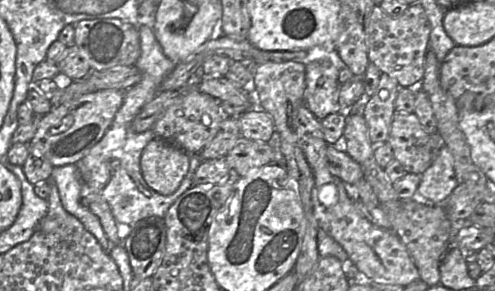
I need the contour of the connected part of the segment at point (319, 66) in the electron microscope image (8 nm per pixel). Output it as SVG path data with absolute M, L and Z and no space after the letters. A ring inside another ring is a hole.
M336 49L326 57L306 64L304 103L317 119L322 120L330 113L340 113L345 117L350 114L350 109L341 109L338 102L340 89L338 74L345 66Z

